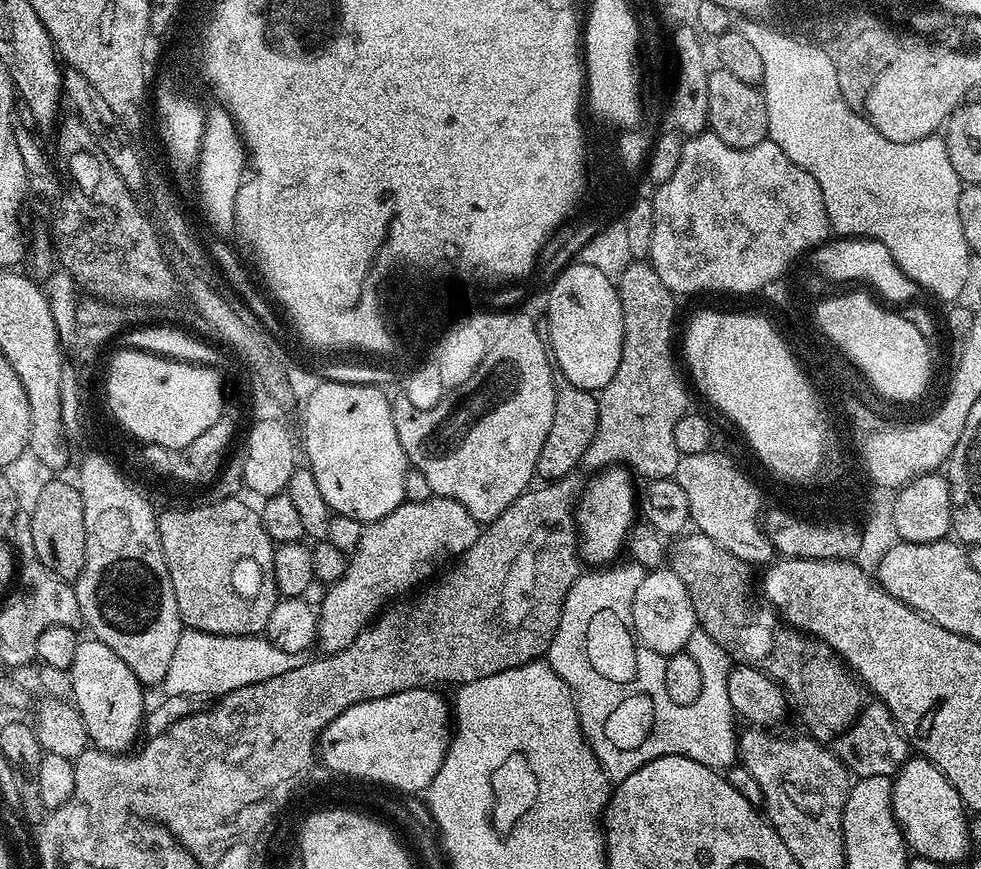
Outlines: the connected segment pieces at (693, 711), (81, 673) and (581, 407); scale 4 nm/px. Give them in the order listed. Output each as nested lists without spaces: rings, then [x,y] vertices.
[[[635,562],[627,563],[617,563],[605,570],[585,571],[572,583],[562,606],[558,630],[546,653],[547,662],[558,678],[570,686],[584,738],[609,781],[622,781],[634,774],[638,766],[646,766],[646,762],[663,756],[681,756],[702,762],[707,768],[727,770],[738,760],[738,717],[730,706],[730,694],[726,690],[730,658],[714,638],[697,630],[686,647],[700,675],[700,693],[693,704],[679,704],[670,694],[670,684],[662,684],[662,680],[654,690],[646,690],[650,688],[646,686],[646,680],[640,688],[636,688],[636,682],[632,682],[632,688],[620,688],[612,680],[598,680],[598,674],[592,676],[590,668],[586,668],[582,636],[590,618],[588,612],[598,612],[606,606],[618,612],[631,610],[642,568]]]
[[[84,638],[74,654],[70,673],[71,699],[85,723],[89,741],[103,752],[127,753],[133,747],[131,744],[135,742],[136,735],[141,735],[146,715],[145,689],[138,678],[134,678],[130,666],[126,666],[126,662],[122,662],[122,658],[118,658],[118,654],[114,654],[114,650],[110,650],[110,646],[102,641]]]
[[[563,378],[557,379],[555,386],[554,422],[550,422],[546,442],[542,442],[542,454],[538,454],[536,463],[536,476],[544,482],[571,477],[572,471],[581,467],[586,450],[598,430],[597,397]]]

